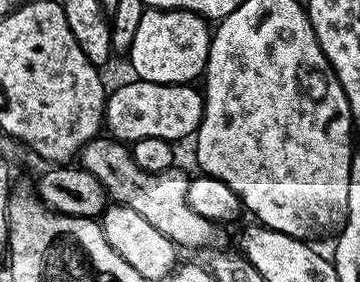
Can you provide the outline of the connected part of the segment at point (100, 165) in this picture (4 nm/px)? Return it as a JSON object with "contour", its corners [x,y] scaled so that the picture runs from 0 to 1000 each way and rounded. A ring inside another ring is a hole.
{"contour":[[[272,479],[233,514],[219,546],[219,585],[275,635],[322,723],[364,734],[364,748],[386,748],[386,762],[397,762],[419,805],[453,819],[453,833],[464,833],[464,848],[475,848],[506,887],[533,890],[606,865],[617,801],[544,759],[522,727],[531,628],[528,617],[500,613],[500,596],[483,592],[458,613],[397,606],[386,578],[375,578],[356,511],[317,500],[292,479]]]}

